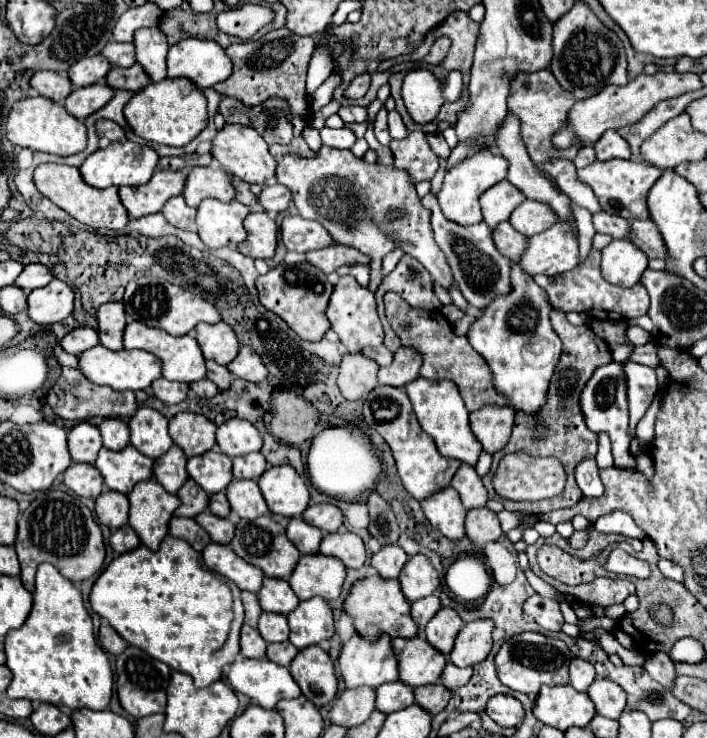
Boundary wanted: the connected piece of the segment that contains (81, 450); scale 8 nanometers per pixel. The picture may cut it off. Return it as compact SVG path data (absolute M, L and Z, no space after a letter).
M77 423L69 433L69 453L73 461L93 463L101 449L99 429L91 423Z

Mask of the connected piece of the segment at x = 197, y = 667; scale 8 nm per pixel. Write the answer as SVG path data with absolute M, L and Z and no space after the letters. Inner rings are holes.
M167 535L161 549L155 553L145 545L139 545L137 549L113 559L97 577L89 603L91 609L107 619L129 645L137 645L151 657L167 663L171 669L191 675L197 687L207 687L221 679L223 667L239 653L239 629L243 625L243 605L239 593L241 591L223 575L209 571L207 565L203 565L201 553L187 541Z

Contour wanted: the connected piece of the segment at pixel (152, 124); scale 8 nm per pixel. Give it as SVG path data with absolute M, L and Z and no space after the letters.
M163 79L159 83L149 83L125 105L125 117L133 131L145 141L171 147L181 147L189 143L207 127L209 121L203 89L199 89L189 79Z

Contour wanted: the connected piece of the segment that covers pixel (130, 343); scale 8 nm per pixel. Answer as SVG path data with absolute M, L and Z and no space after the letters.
M131 321L125 329L123 336L123 345L125 349L143 349L153 355L157 355L163 361L163 377L169 381L201 381L207 377L207 367L205 367L205 357L201 347L197 345L193 335L183 335L183 337L173 337L157 327L147 327L145 323Z

